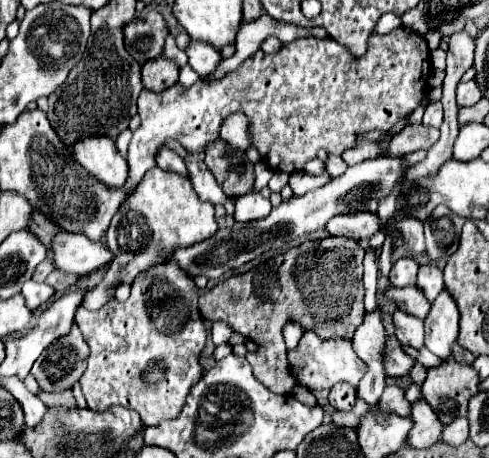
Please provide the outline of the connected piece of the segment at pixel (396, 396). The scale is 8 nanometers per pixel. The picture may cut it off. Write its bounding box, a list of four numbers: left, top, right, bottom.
[380,385,410,417]

